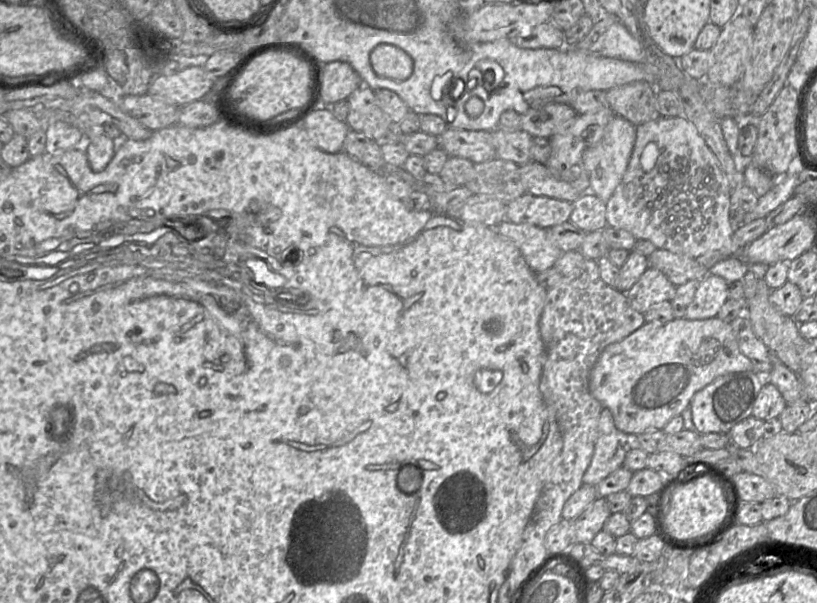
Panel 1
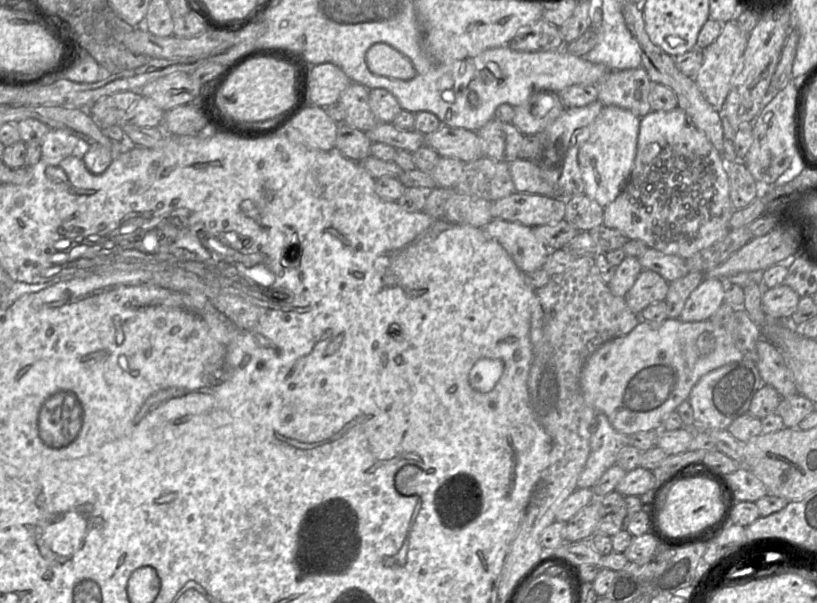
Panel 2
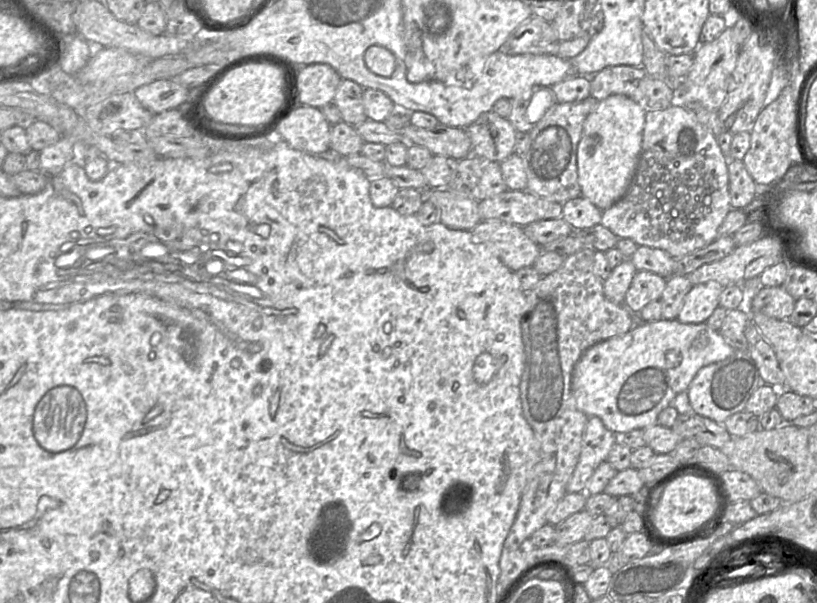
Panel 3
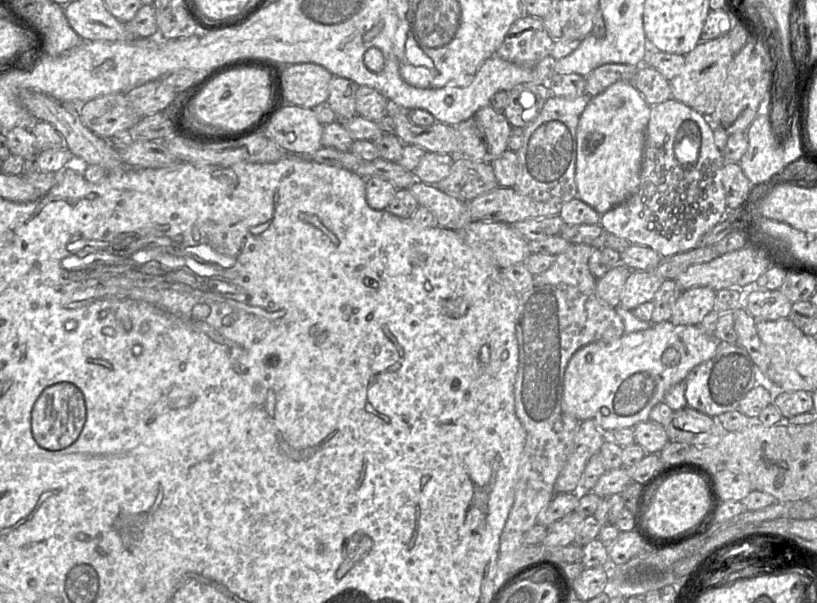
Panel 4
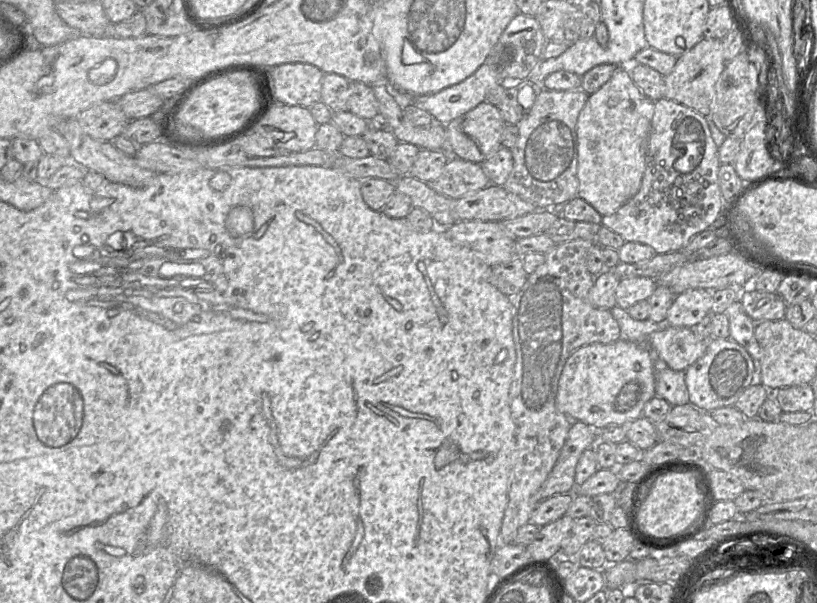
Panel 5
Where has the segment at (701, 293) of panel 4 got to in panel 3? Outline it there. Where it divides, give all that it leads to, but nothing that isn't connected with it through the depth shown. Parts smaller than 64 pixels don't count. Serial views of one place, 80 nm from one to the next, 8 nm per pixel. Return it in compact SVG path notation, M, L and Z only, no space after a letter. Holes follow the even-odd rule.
M715 281L694 285L684 298L677 320L685 324L705 323L719 306L722 290Z

